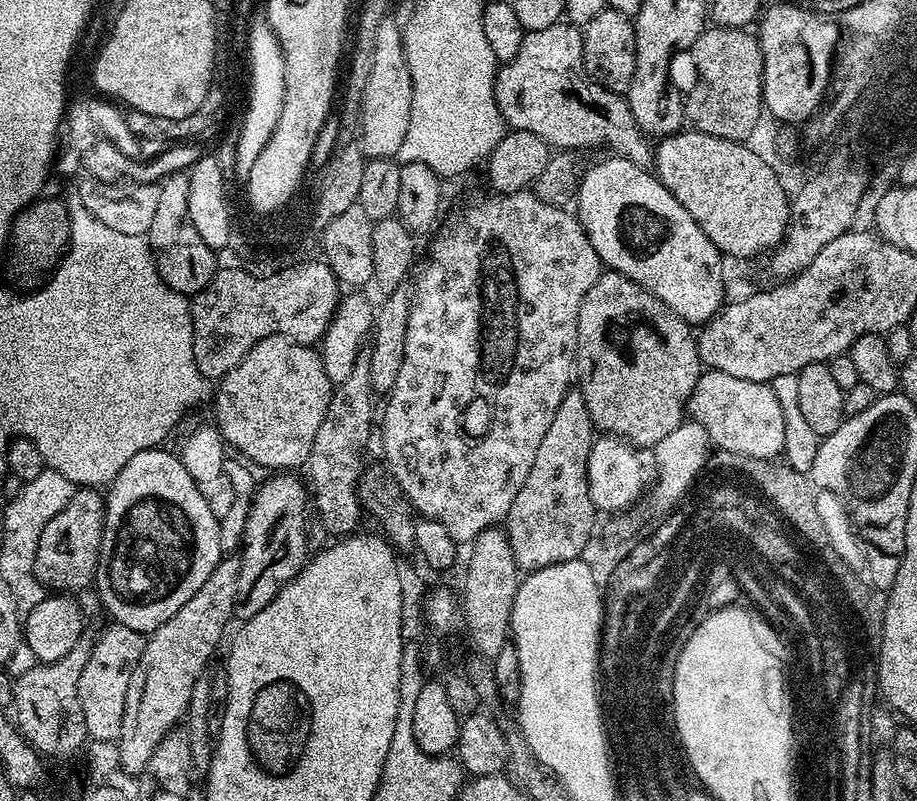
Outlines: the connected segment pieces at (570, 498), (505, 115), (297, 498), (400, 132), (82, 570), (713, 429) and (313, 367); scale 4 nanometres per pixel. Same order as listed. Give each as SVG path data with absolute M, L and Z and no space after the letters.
M569 390L550 421L542 446L538 446L534 466L526 474L514 506L508 511L506 531L514 562L521 573L581 559L586 544L597 531L598 509L591 501L587 485L587 462L593 441L594 429L586 410L586 398L578 390Z
M561 22L546 26L546 30L524 33L524 41L518 54L510 61L501 63L496 73L496 101L505 125L512 130L530 130L538 134L548 145L556 150L581 150L596 148L605 144L617 156L634 162L640 168L648 168L653 163L654 152L646 134L634 122L627 99L619 92L606 90L590 78L584 65L584 38L581 29L575 24Z
M276 474L273 476L276 476L273 480L268 480L265 484L263 481L256 488L246 518L242 551L239 553L238 594L234 602L234 616L240 622L254 618L254 614L266 610L266 606L270 606L272 599L304 569L310 556L307 550L308 527L310 525L310 519L308 519L308 508L310 512L309 489L306 487L305 481L303 480L303 484L296 477L296 474Z
M386 18L378 26L372 43L370 78L366 78L366 94L362 94L358 143L365 157L373 160L396 157L398 146L402 146L406 139L406 130L410 130L411 105L412 83L410 66L404 53L404 33L399 23L395 24L392 18Z
M92 486L77 487L66 508L55 514L42 530L34 559L34 574L46 589L75 594L83 588L93 587L100 561L106 507L105 497L96 492L99 491Z
M707 369L691 392L686 412L695 423L703 426L709 441L727 455L772 460L784 451L785 418L769 383L750 382Z
M271 336L262 342L258 342L254 346L254 350L250 350L250 354L246 354L246 358L242 358L242 362L238 362L238 366L234 366L234 370L230 370L225 376L218 381L216 392L216 419L214 425L223 436L225 445L229 449L237 448L241 452L239 455L245 461L251 462L257 469L260 468L276 468L272 470L296 470L296 467L307 465L308 455L311 453L311 447L314 445L314 436L318 433L318 426L326 417L327 407L330 405L331 396L333 394L334 385L330 382L330 378L326 378L326 370L322 366L322 358L319 351L315 347L307 344L296 344L292 340L287 340L285 336Z

